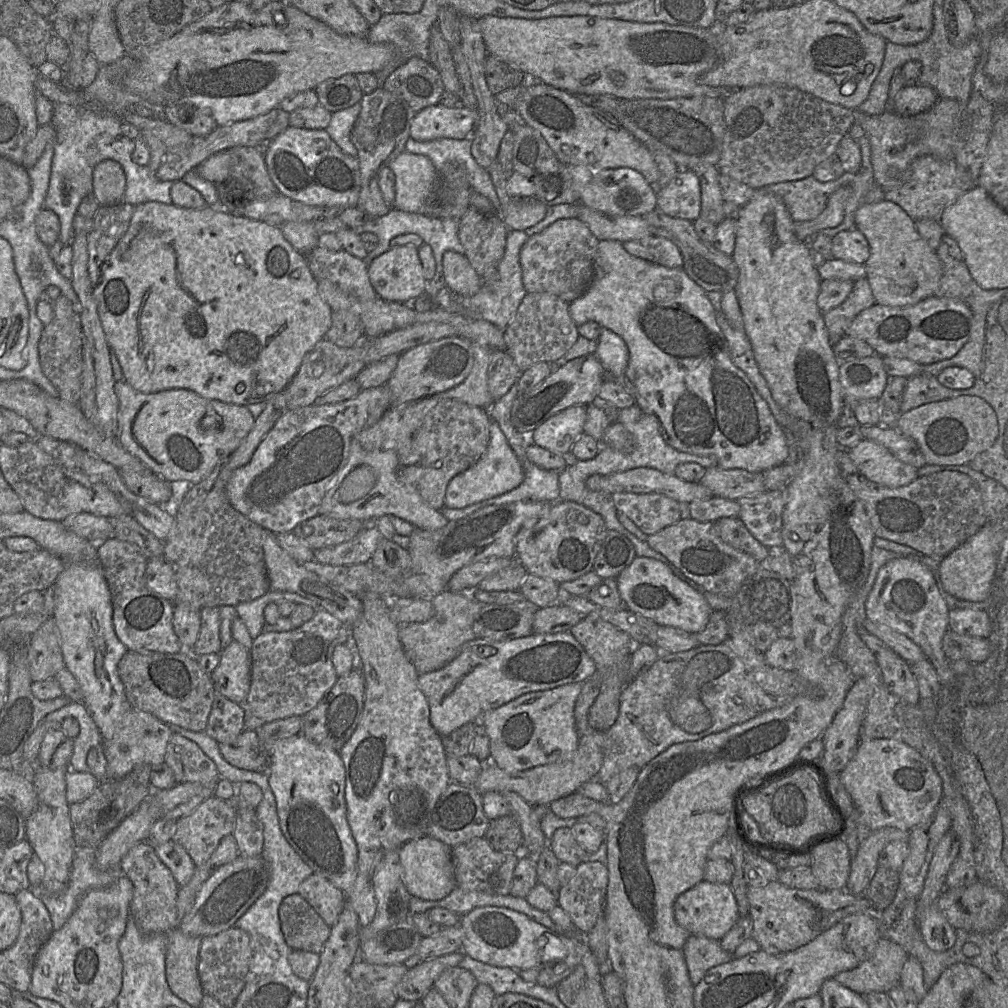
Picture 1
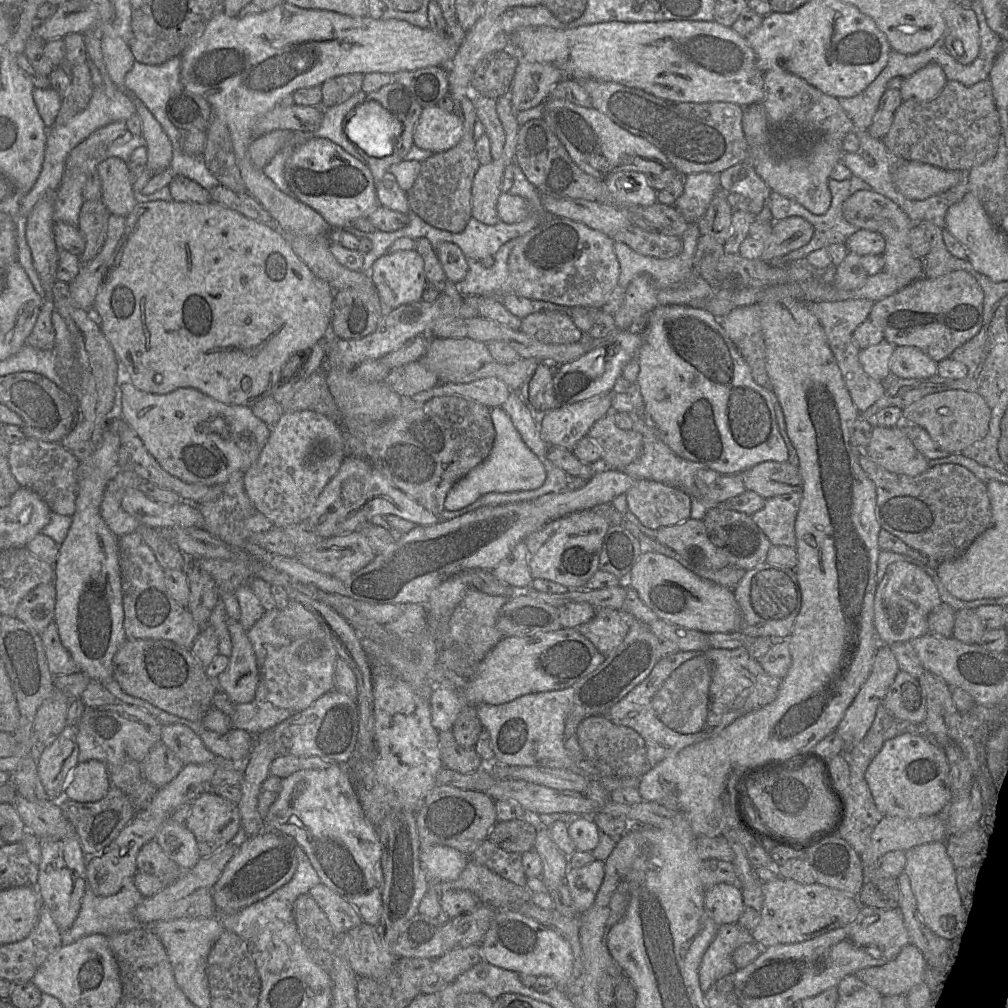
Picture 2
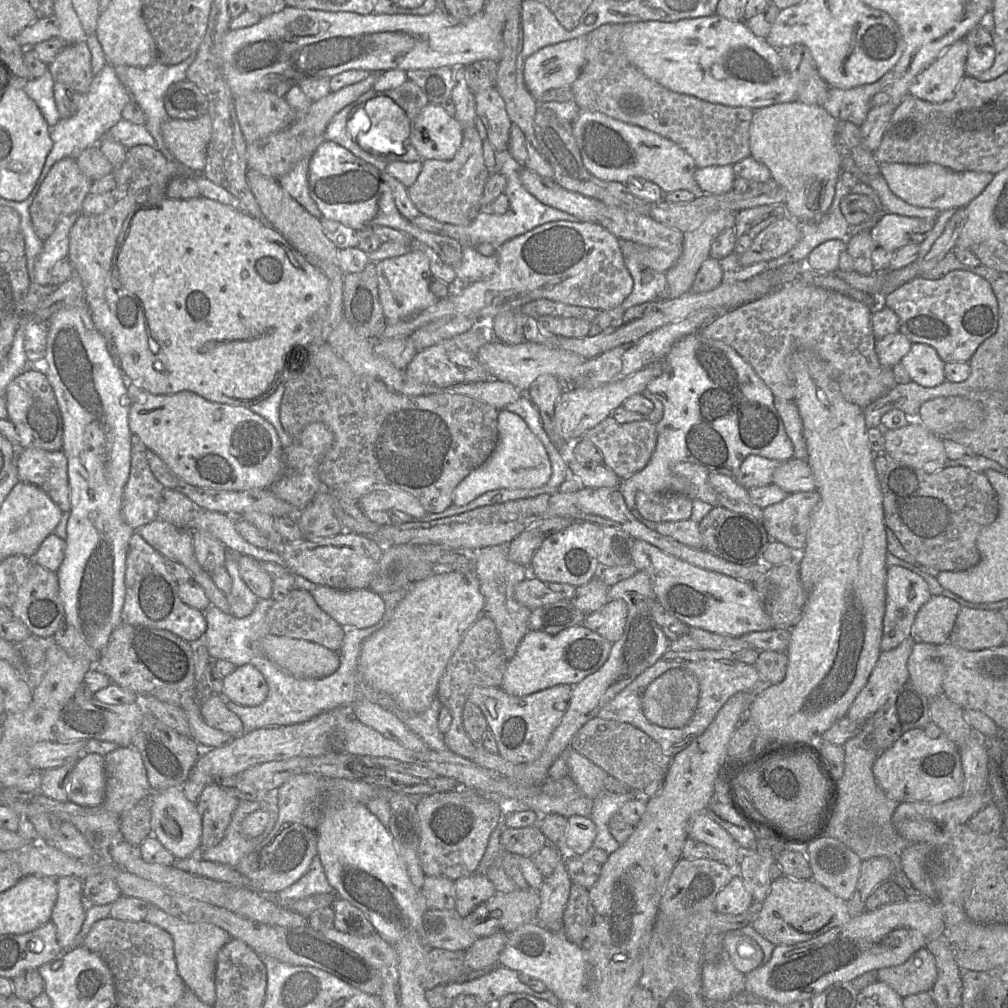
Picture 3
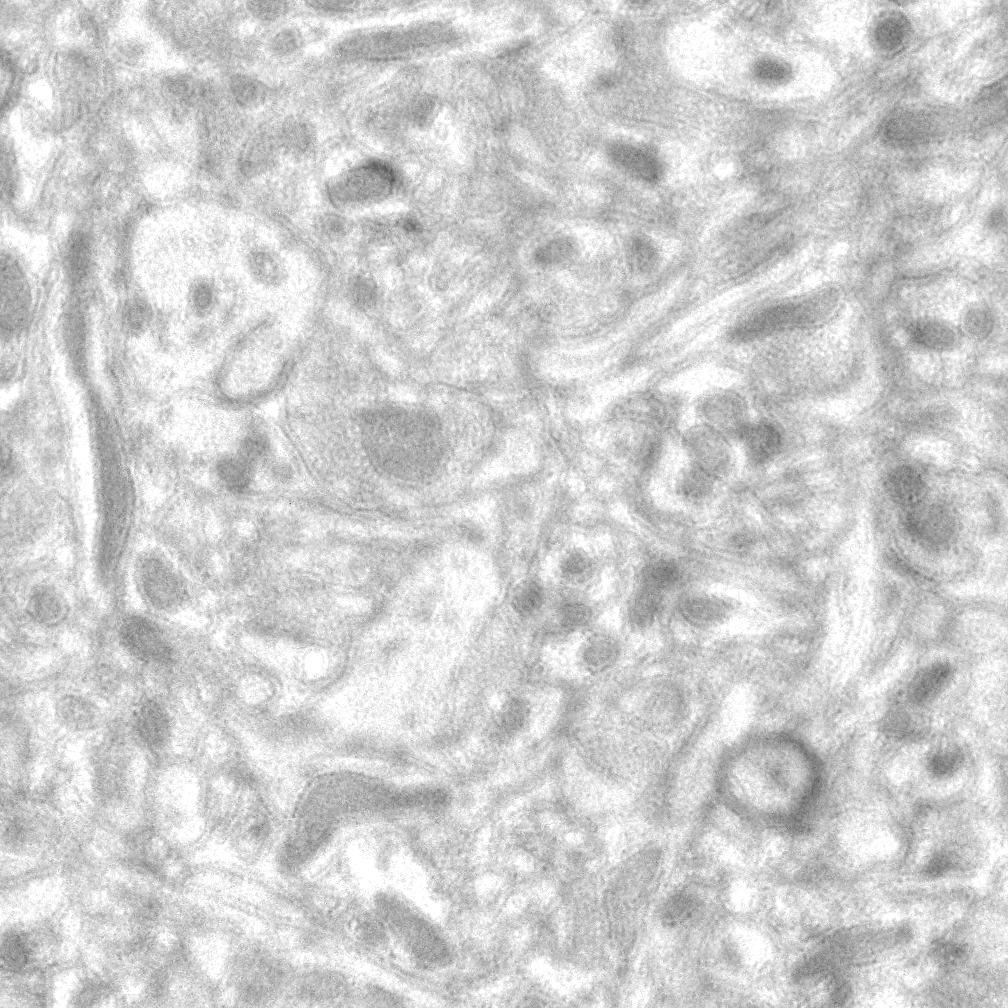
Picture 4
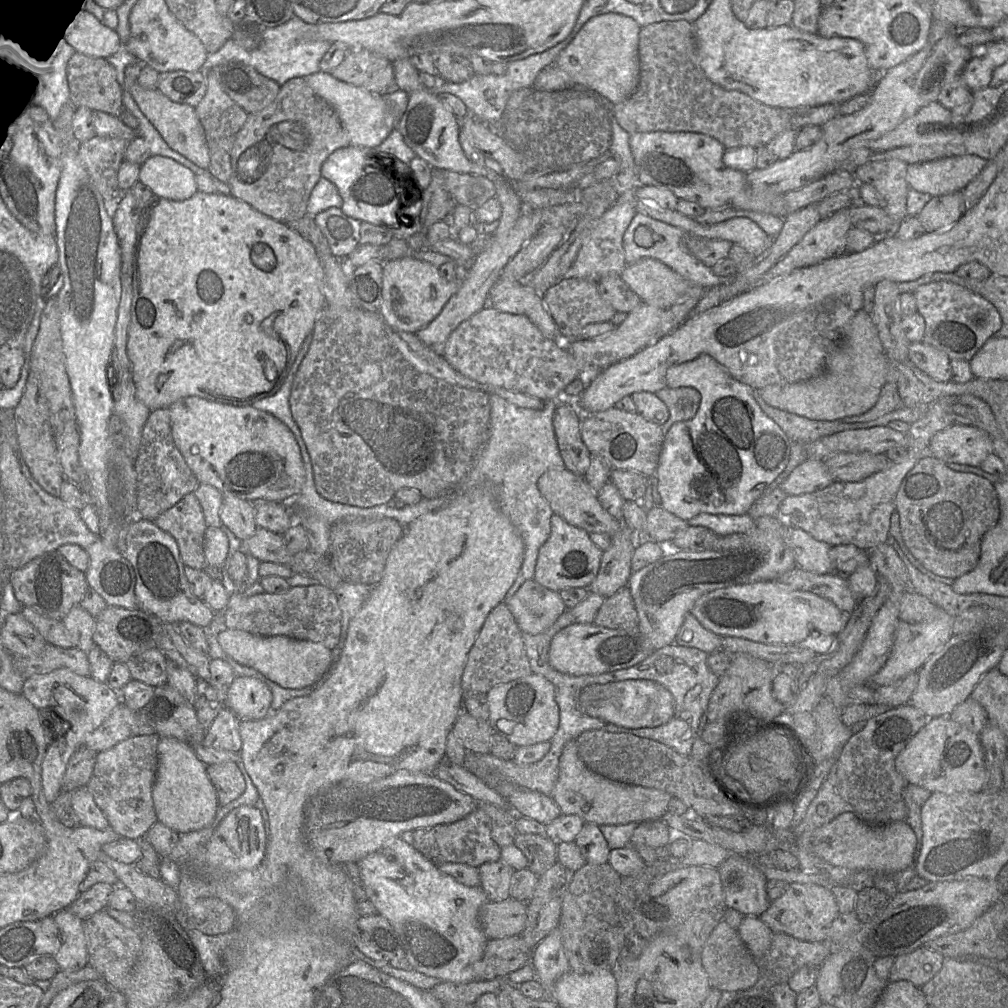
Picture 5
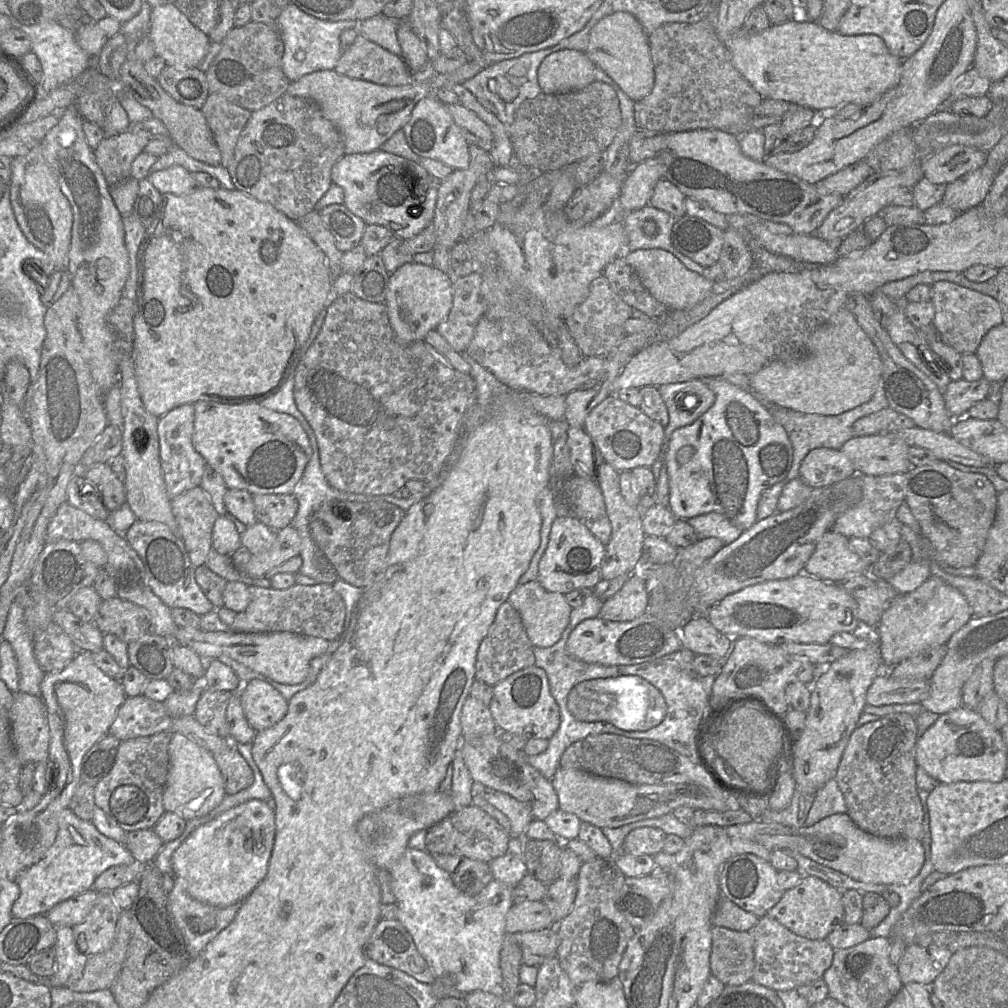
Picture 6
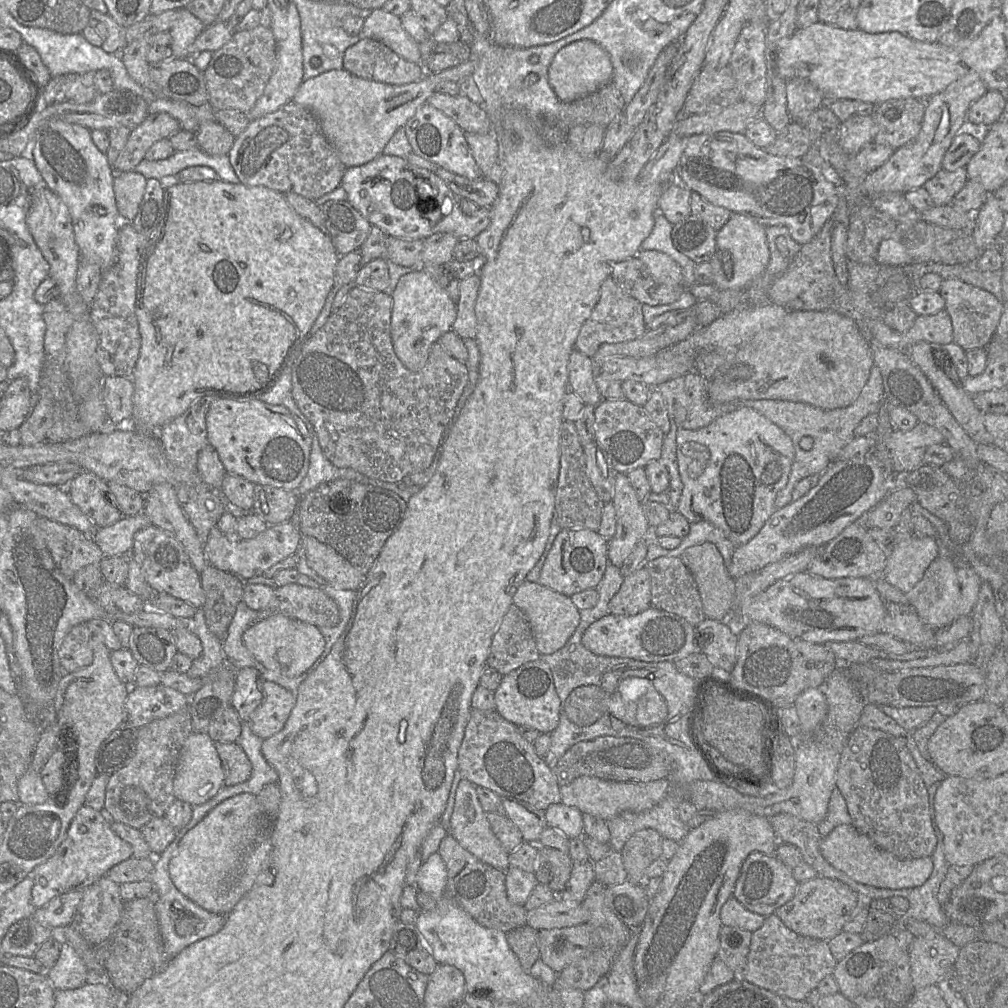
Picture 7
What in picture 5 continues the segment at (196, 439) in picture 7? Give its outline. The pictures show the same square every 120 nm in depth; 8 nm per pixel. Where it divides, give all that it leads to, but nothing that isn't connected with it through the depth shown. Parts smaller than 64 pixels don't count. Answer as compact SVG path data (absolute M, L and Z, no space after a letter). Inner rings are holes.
M168 408L150 412L134 466L137 472L137 516L147 520L154 521L185 495L194 492L199 484L174 443Z

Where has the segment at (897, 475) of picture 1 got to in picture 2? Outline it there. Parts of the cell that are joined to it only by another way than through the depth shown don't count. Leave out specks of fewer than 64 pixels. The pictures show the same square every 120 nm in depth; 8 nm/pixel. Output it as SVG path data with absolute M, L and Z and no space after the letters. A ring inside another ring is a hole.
M874 426L871 438L862 453L890 472L911 477L924 473L930 467L929 461L914 447L900 427Z

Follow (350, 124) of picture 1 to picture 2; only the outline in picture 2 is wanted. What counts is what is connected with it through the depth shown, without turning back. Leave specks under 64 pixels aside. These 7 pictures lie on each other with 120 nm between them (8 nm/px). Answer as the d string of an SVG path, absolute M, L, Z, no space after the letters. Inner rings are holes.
M361 90L345 102L324 109L324 116L320 126L314 131L314 136L326 138L341 146L346 152L366 164L366 156L348 139L345 124L354 110L361 105L367 93Z

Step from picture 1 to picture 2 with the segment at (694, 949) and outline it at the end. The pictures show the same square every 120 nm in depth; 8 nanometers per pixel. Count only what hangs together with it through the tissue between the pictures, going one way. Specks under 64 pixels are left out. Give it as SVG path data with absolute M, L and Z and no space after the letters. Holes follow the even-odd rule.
M739 924L721 925L705 951L700 968L699 982L703 993L722 977L734 973L737 968L732 960L733 952L744 944L756 943L751 931Z

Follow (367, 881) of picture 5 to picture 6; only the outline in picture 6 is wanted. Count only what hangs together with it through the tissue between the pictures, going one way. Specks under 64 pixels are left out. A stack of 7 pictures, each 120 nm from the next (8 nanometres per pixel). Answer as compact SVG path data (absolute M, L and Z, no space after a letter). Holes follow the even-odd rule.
M409 847L391 869L390 874L398 908L397 920L412 936L419 953L427 961L434 976L441 978L454 975L455 989L462 994L480 990L494 993L500 999L504 998L500 952L506 934L506 914L514 904L514 888L498 880L492 880L477 895L466 895L454 885L450 875L436 864L429 852Z

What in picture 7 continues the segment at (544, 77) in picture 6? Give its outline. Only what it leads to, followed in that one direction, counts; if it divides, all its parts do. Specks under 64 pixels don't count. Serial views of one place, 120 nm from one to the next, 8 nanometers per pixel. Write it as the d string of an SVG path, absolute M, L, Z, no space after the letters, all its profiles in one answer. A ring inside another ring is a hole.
M581 39L560 49L548 68L548 81L562 102L570 102L591 94L608 84L613 76L613 65L608 53L596 42Z

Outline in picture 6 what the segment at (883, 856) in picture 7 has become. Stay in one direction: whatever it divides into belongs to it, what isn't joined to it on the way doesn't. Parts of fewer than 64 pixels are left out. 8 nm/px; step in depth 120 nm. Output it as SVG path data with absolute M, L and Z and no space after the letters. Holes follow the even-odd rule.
M848 813L828 816L813 826L794 828L774 822L755 822L724 827L732 839L746 839L768 850L792 849L815 862L840 871L852 879L876 884L899 884L911 881L925 862L920 841L912 838L882 838L860 829Z

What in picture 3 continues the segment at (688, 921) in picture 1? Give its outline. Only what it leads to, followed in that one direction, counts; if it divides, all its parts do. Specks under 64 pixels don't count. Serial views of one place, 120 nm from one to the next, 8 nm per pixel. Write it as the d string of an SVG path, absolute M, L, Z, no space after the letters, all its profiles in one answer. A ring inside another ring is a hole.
M734 874L731 881L717 894L715 907L721 914L739 915L753 902L752 895L745 889L741 877Z

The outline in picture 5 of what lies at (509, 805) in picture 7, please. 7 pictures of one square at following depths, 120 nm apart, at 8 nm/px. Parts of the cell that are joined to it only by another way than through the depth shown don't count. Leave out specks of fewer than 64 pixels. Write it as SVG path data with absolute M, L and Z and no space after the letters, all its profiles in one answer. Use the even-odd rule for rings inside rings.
M444 761L437 766L433 774L458 791L470 795L478 803L490 803L502 809L510 808L509 803L500 794L462 765Z

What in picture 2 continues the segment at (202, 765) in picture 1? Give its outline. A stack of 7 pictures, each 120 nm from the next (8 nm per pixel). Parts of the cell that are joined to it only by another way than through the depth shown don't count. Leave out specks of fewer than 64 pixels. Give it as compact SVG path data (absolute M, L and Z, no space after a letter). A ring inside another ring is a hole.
M163 725L161 741L185 765L204 764L217 758L203 744L200 737L186 725Z

